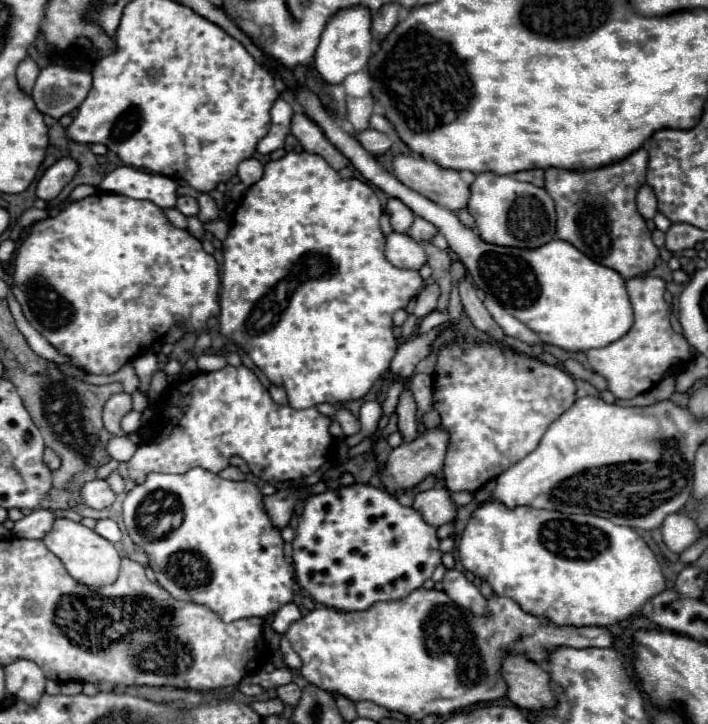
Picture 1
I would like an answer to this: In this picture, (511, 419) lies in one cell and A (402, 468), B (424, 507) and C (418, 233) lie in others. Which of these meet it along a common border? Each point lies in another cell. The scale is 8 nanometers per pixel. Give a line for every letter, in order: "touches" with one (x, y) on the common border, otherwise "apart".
A: touches (446, 451)
B: touches (447, 488)
C: apart

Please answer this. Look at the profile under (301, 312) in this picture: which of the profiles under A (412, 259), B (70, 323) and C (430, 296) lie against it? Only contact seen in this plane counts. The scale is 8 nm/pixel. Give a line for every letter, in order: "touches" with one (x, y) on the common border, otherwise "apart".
A: touches (392, 263)
B: touches (219, 277)
C: touches (418, 294)

